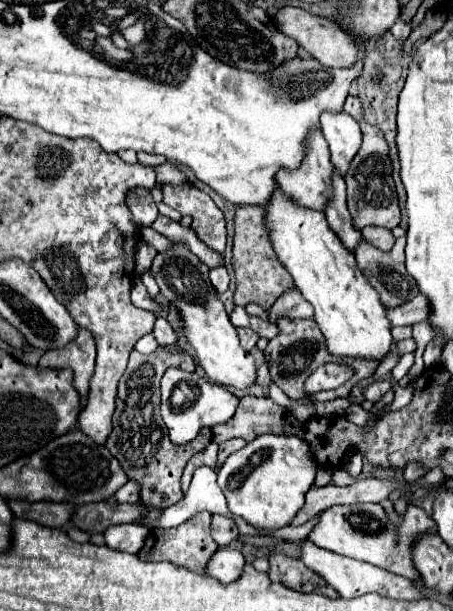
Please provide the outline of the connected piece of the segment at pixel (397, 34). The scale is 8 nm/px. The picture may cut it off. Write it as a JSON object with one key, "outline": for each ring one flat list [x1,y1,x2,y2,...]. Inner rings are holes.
{"outline":[[399,17,399,19,397,19,397,23,391,27,391,33,393,33,393,37,395,37,395,39,405,41,405,39,409,37,409,33,411,33,411,21,403,21,403,19]]}

